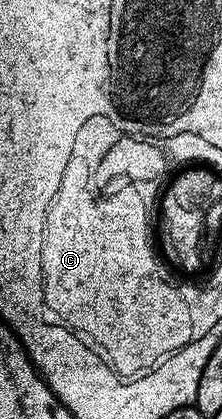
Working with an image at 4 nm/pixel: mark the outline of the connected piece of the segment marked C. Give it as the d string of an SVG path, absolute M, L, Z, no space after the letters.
M77 144L72 160L68 160L68 169L64 169L64 181L60 181L60 189L52 201L46 214L44 229L44 245L42 246L42 288L46 298L46 306L51 316L57 312L79 327L96 342L104 346L110 354L110 362L123 374L133 374L150 366L165 354L173 351L188 340L190 333L190 317L182 303L182 287L180 277L166 275L166 269L158 260L154 260L153 252L148 247L146 223L144 223L144 205L136 193L136 189L120 189L114 191L116 185L124 185L122 179L100 179L102 165L94 165L96 161L86 159L84 149Z

